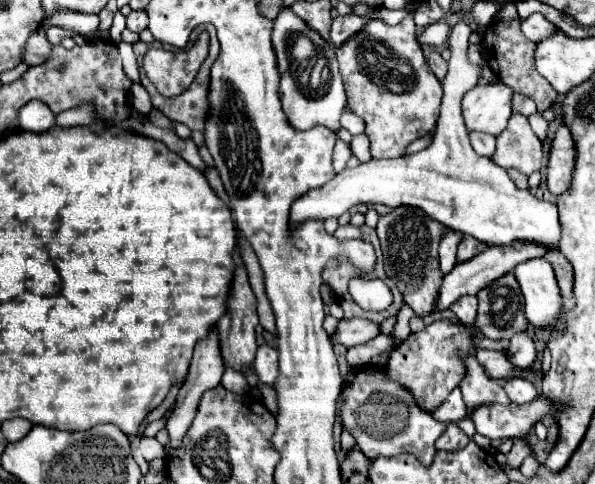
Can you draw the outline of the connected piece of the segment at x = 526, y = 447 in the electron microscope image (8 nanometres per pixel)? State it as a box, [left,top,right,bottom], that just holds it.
[506,440,532,468]

